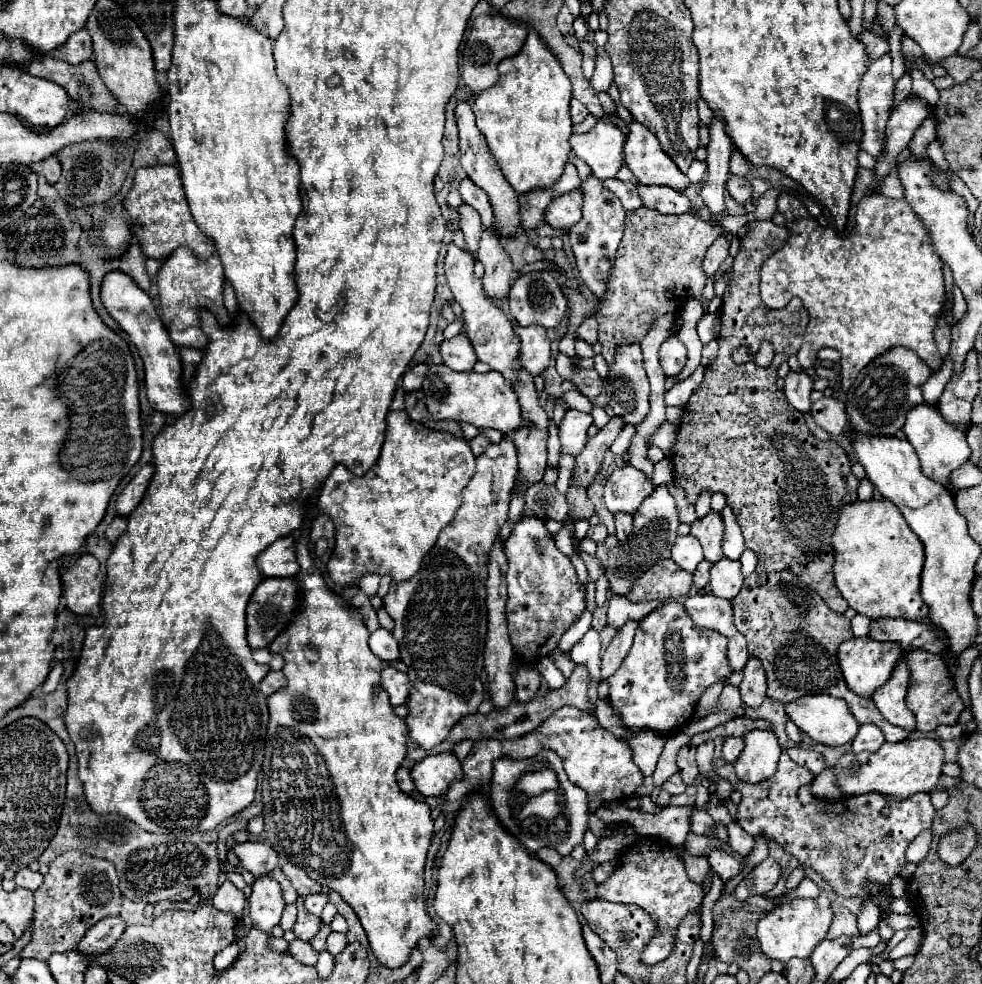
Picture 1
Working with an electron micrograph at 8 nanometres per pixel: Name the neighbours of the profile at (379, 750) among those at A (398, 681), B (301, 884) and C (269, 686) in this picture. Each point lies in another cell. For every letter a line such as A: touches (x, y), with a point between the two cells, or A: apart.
A: touches (382, 689)
B: touches (306, 872)
C: touches (281, 688)

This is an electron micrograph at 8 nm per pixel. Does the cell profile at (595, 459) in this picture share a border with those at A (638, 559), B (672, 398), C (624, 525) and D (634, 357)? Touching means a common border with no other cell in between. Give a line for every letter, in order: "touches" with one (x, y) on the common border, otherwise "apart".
A: apart
B: apart
C: apart
D: touches (620, 419)

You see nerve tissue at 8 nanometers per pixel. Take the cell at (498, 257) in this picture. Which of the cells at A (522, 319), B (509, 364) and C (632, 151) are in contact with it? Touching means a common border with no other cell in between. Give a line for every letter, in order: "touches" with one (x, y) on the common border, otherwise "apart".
A: touches (510, 286)
B: touches (489, 294)
C: apart

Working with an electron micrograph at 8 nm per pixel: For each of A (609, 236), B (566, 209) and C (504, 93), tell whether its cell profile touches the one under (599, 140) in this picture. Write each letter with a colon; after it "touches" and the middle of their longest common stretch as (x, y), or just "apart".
A: touches (596, 177)
B: apart
C: touches (569, 142)

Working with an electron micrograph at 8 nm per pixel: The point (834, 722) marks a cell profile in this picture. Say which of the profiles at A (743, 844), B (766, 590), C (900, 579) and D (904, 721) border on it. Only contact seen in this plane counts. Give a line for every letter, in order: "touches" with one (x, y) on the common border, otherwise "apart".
A: apart
B: touches (832, 696)
C: apart
D: apart

